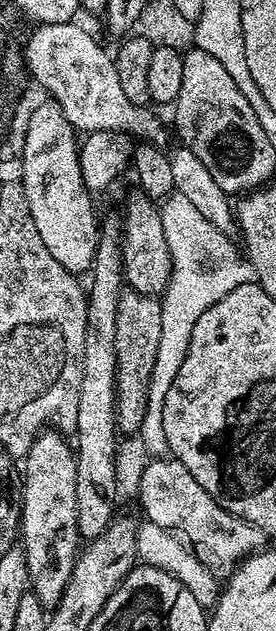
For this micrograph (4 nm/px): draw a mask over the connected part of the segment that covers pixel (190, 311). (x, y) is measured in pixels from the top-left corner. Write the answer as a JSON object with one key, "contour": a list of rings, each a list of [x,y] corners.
{"contour":[[[178,194],[168,196],[162,201],[159,213],[161,226],[165,226],[165,238],[169,242],[171,281],[161,296],[161,346],[157,346],[157,362],[149,382],[145,418],[137,433],[150,450],[167,448],[165,426],[161,423],[161,406],[165,406],[165,394],[169,394],[169,386],[173,386],[173,378],[177,378],[181,362],[185,362],[185,350],[189,350],[189,338],[193,326],[197,326],[197,318],[201,318],[201,314],[205,314],[213,302],[221,302],[229,290],[237,290],[237,286],[256,279],[251,261],[238,247],[235,249],[231,245],[232,237],[217,230],[217,226],[209,222],[188,198]]]}

